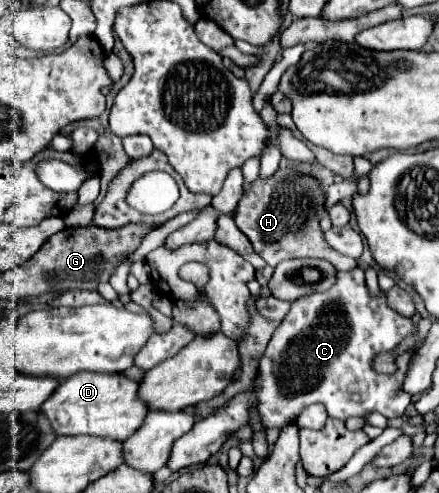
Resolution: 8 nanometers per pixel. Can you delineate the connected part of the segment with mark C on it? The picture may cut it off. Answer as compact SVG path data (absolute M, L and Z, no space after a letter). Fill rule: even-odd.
M357 266L349 272L337 272L335 278L337 280L329 290L301 296L291 304L289 314L275 330L265 354L261 356L251 388L233 396L227 404L199 420L191 432L177 440L167 464L171 472L179 472L181 468L195 464L207 464L231 434L241 426L251 424L251 408L261 416L261 426L265 430L281 430L289 422L295 422L301 410L311 404L323 404L327 414L337 420L347 420L349 416L365 418L371 412L379 412L387 418L403 416L405 408L411 404L411 394L401 392L401 384L405 382L415 350L407 350L397 358L399 370L391 376L381 374L381 378L377 378L371 362L379 352L389 352L407 336L415 336L417 324L395 312L387 304L385 292L371 294L367 290L363 268Z

